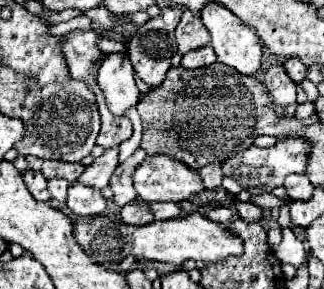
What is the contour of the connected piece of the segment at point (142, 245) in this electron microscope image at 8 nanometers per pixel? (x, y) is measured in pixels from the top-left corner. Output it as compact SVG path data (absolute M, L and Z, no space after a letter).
M199 212L189 214L185 218L155 220L141 228L133 228L117 220L109 220L107 216L99 216L93 220L77 220L73 230L79 246L89 254L89 258L105 268L119 264L125 256L163 260L179 266L187 260L213 264L213 262L225 262L227 258L243 258L243 250L245 250L243 240L237 234L229 232L229 228L225 228L219 222L213 222L211 218Z

